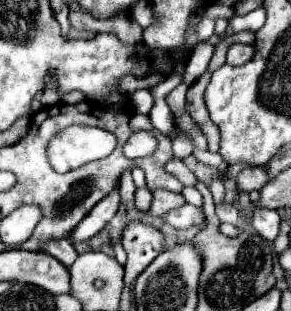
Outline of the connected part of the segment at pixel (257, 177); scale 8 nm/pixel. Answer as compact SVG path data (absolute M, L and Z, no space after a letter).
M245 167L237 177L237 191L259 191L269 181L265 167Z

